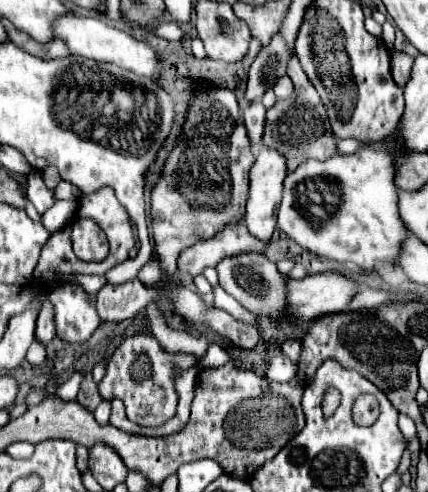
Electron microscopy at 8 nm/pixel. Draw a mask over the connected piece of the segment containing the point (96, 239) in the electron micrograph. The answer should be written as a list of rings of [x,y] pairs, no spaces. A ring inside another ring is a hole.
[[[76,218],[72,222],[70,238],[72,238],[74,254],[84,262],[102,262],[110,252],[106,234],[90,218]]]

